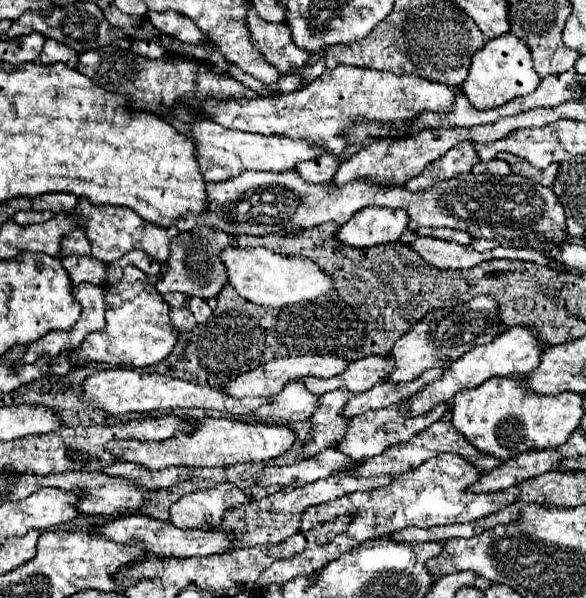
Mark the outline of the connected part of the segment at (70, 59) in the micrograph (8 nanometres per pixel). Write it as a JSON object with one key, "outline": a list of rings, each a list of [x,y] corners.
{"outline":[[[45,40],[45,48],[41,52],[41,62],[43,64],[53,64],[53,62],[65,62],[69,68],[77,66],[77,58],[79,54],[69,48],[69,46],[61,46],[61,42],[53,42],[53,40]]]}

